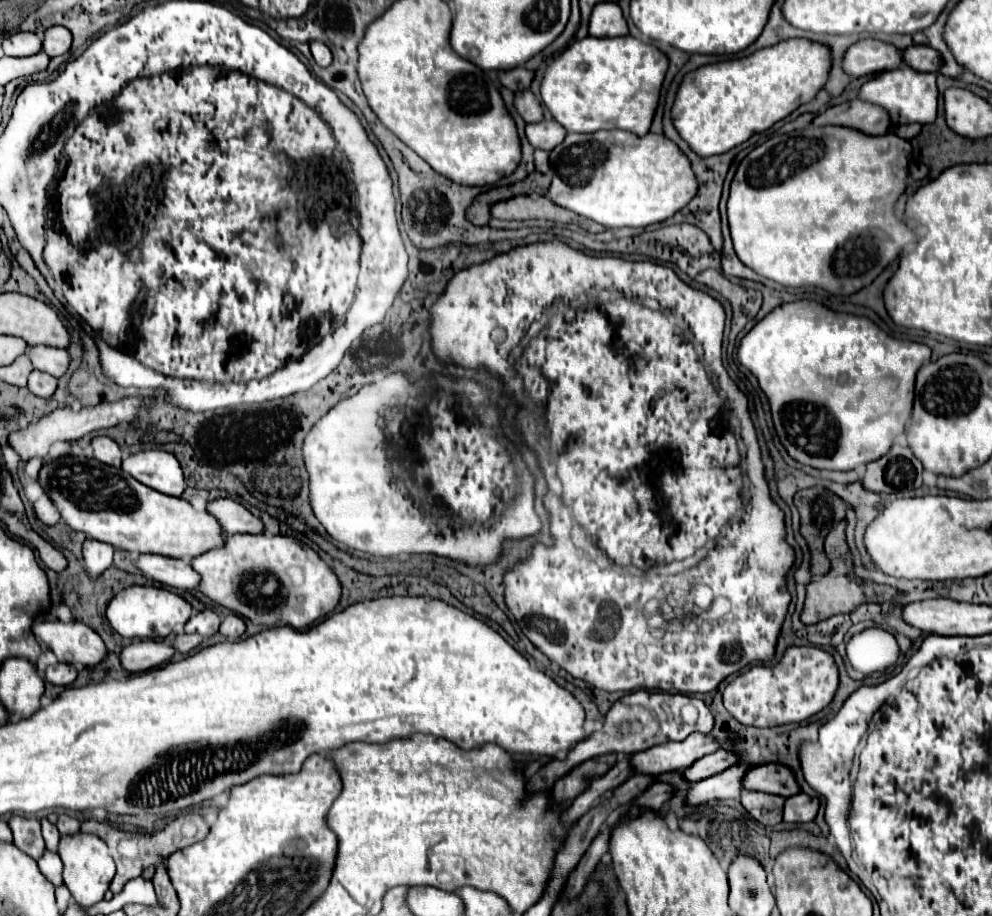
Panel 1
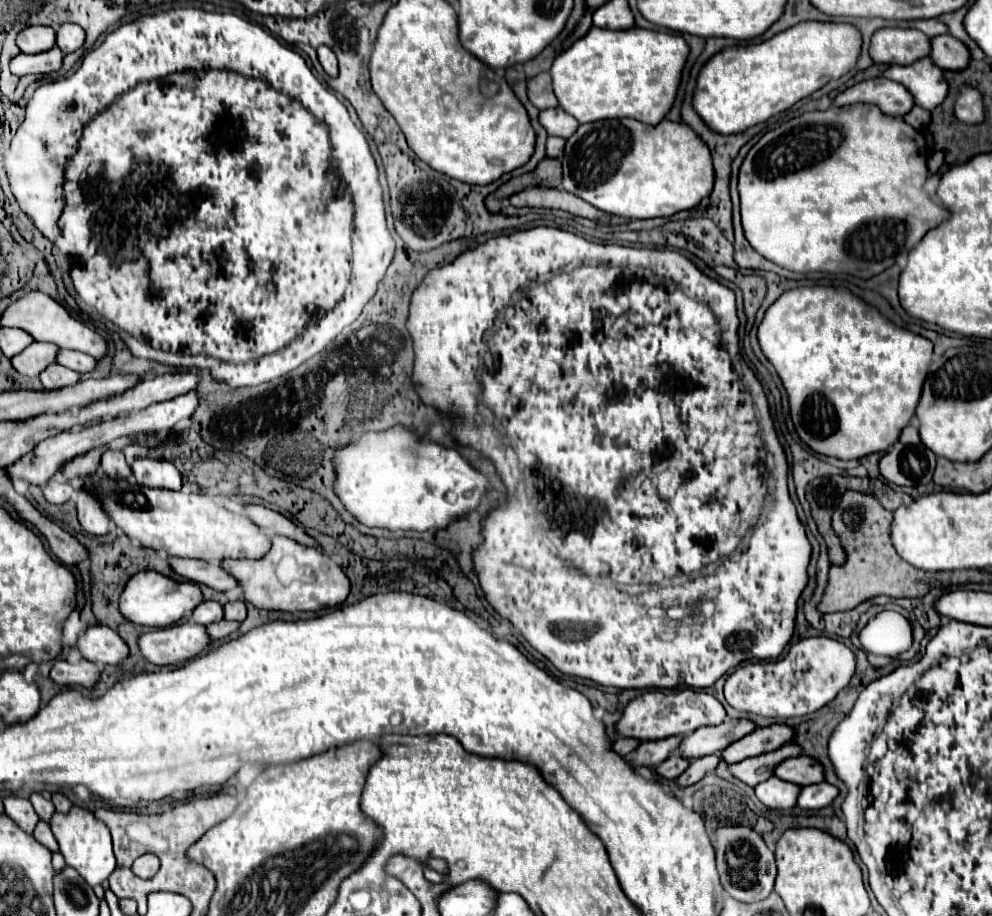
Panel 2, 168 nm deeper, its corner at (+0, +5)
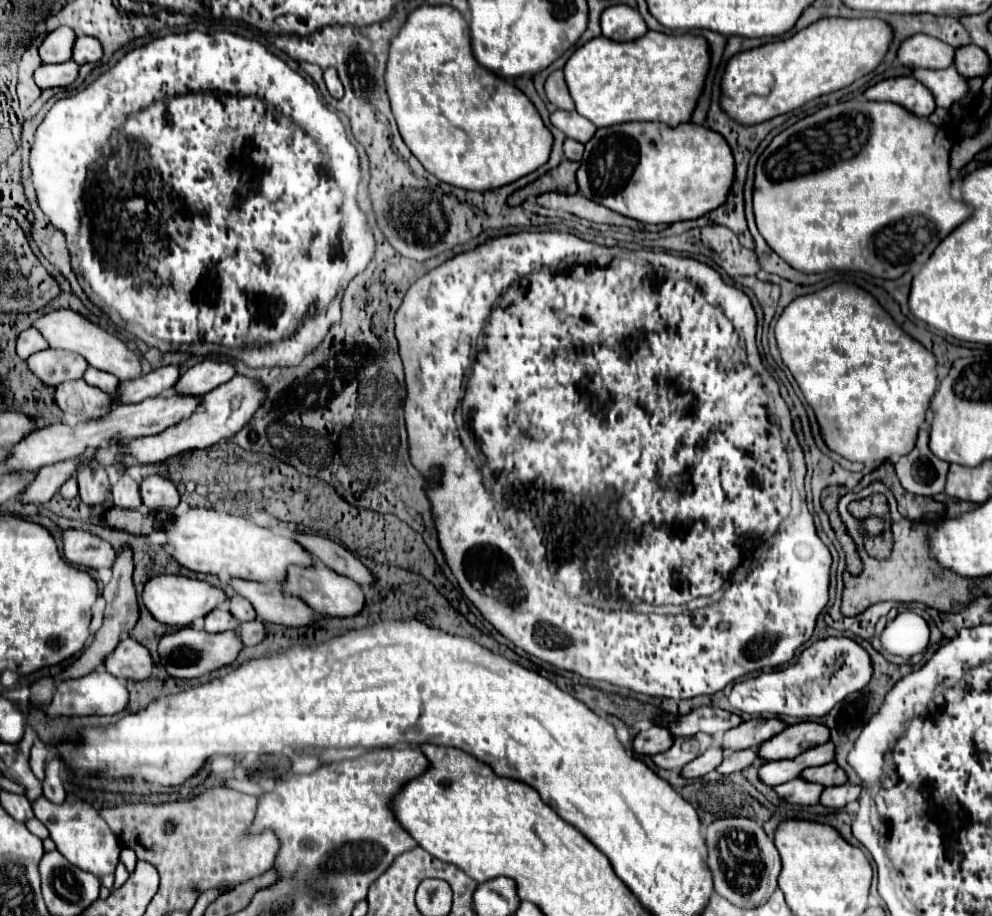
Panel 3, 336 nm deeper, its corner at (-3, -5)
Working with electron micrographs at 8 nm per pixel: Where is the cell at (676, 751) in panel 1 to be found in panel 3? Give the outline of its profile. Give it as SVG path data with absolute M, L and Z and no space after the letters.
M751 719L741 723L735 729L729 729L721 739L717 739L715 745L725 751L755 749L763 741L781 733L783 729L785 729L785 723L779 719Z

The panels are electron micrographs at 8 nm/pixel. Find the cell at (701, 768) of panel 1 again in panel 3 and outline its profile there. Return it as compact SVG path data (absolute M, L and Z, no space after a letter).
M799 723L783 729L769 741L757 747L757 757L761 761L781 761L795 759L797 755L813 749L829 739L829 731L821 723Z

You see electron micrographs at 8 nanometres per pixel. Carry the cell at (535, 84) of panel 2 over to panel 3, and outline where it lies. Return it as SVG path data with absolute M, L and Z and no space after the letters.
M553 71L547 81L545 81L545 93L547 99L563 111L573 111L573 101L569 97L569 91L565 91L565 79L563 79L563 71Z

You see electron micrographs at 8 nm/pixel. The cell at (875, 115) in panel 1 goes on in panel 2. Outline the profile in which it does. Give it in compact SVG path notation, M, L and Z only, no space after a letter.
M876 77L876 79L856 83L834 99L836 105L852 105L852 103L860 103L860 101L874 103L884 113L896 115L896 117L906 115L906 111L910 111L914 107L914 99L910 97L910 91L906 93L906 87L902 87L900 83L894 83L892 79L886 79L886 77Z

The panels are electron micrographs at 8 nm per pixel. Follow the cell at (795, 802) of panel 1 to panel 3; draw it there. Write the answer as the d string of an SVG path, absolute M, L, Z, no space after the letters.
M837 785L837 787L829 787L821 793L819 803L823 807L831 807L831 809L843 809L847 803L855 801L861 793L861 787L853 787L853 785Z

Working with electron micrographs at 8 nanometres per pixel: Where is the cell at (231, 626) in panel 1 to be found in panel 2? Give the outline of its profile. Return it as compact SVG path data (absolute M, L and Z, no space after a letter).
M228 601L224 605L224 619L244 621L246 619L246 603L244 601Z

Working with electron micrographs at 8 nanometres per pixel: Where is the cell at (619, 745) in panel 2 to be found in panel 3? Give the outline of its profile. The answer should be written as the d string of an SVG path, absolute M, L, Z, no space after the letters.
M653 725L647 731L641 731L633 739L633 751L639 755L663 753L665 749L669 749L669 745L673 745L673 737L665 727L659 727L659 725Z

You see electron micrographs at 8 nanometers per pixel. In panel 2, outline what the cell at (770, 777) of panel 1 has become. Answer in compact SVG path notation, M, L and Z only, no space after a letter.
M800 755L800 757L790 757L790 759L782 761L774 769L774 775L778 775L784 781L804 787L804 785L824 781L824 767L816 759Z

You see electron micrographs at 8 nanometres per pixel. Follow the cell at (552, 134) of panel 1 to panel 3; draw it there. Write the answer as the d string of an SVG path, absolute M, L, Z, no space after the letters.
M555 111L551 113L551 123L569 139L575 139L579 143L589 141L589 137L595 133L595 125L591 121L585 121L585 117L577 115L575 111Z

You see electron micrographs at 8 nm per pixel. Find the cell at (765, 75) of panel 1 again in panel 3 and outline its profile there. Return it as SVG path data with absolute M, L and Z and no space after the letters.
M819 19L785 41L765 43L735 55L721 79L719 105L739 125L769 121L871 73L885 57L889 43L889 25L881 19Z

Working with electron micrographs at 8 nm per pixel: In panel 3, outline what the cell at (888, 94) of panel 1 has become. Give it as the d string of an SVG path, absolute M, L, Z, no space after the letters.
M953 67L929 71L929 69L913 69L913 77L923 83L935 97L937 107L951 107L955 101L965 97L967 81Z

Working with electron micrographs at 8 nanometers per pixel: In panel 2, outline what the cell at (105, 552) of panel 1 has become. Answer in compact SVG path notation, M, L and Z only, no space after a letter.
M86 487L78 489L76 505L78 505L80 525L84 527L86 533L90 533L90 535L108 533L110 519L106 517L106 511L102 511L102 507L98 507L98 499L94 499L94 495L90 495L90 491L86 491Z

